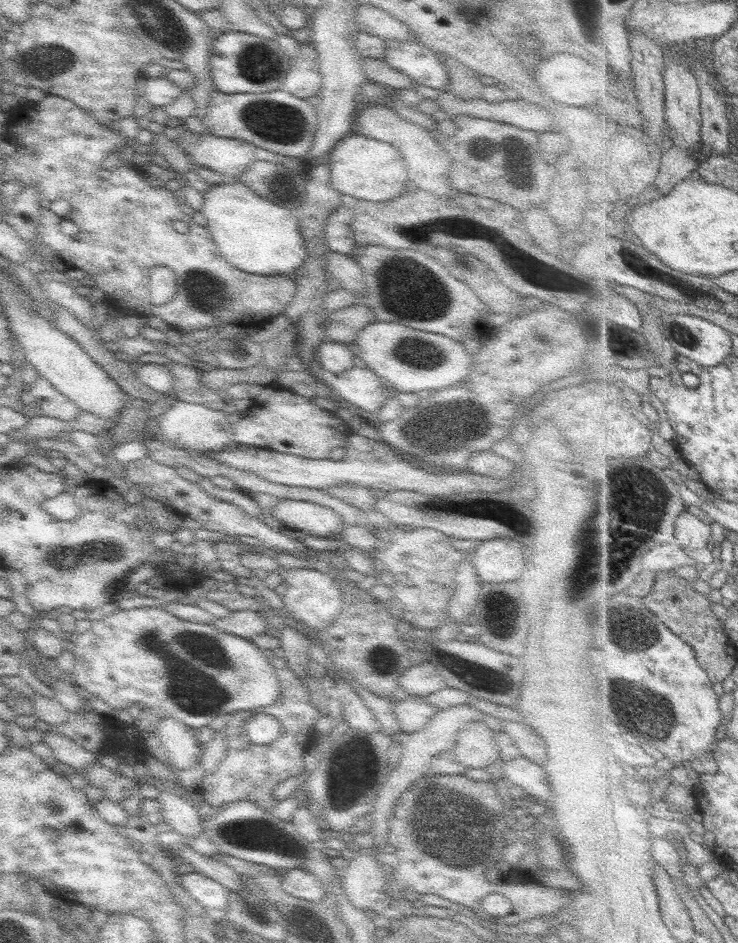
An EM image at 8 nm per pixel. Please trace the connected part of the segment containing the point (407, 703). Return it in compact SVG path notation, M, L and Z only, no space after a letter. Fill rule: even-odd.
M406 696L405 700L395 700L396 717L400 726L404 726L405 734L422 730L430 720L440 712L436 706L418 696Z

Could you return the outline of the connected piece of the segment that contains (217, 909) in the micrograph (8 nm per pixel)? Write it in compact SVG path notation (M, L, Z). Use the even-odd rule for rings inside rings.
M200 872L182 876L182 884L190 894L201 902L201 905L219 918L226 912L229 892L224 885L212 880Z

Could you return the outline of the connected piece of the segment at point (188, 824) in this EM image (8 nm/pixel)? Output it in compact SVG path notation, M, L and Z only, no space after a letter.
M156 785L161 790L158 801L162 803L164 820L180 834L196 838L204 830L204 818L200 816L198 808L188 800L188 796L181 797L170 793Z

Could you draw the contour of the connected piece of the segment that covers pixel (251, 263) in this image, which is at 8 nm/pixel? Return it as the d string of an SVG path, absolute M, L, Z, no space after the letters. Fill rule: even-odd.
M242 182L220 184L204 195L204 214L222 256L240 270L252 274L296 274L310 256L299 222L300 210L288 210L262 198Z

